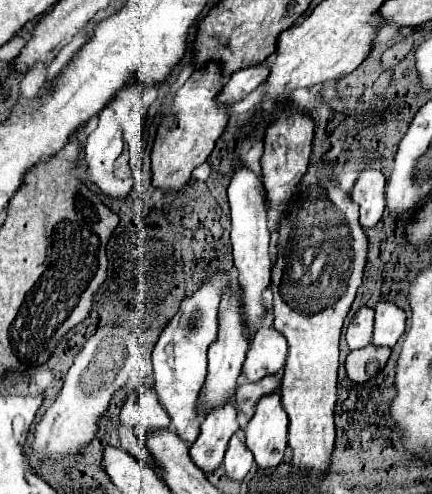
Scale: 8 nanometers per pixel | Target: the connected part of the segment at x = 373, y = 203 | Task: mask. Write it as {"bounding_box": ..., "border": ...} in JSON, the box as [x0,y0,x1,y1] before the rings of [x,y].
{"bounding_box":[350,169,386,229],"border":[[[374,169],[360,171],[350,197],[354,203],[360,205],[362,229],[370,229],[380,221],[386,207],[384,191],[386,191],[386,179],[380,171],[374,171]]]}

